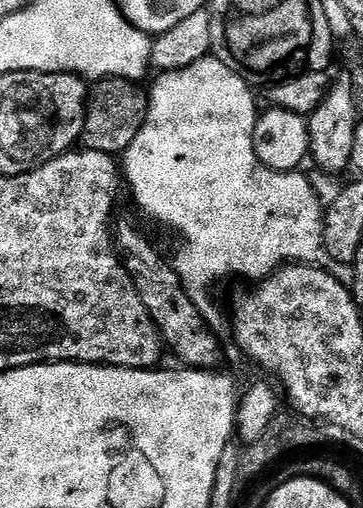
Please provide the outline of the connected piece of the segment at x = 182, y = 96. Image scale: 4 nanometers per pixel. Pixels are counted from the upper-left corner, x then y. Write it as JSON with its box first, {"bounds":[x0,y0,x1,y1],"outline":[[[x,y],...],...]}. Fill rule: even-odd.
{"bounds":[124,54,328,313],"outline":[[[209,54],[202,60],[193,62],[184,69],[174,69],[172,72],[162,72],[155,82],[154,89],[149,89],[150,109],[146,115],[144,126],[140,134],[136,134],[135,140],[124,153],[124,180],[130,184],[130,192],[134,195],[134,200],[155,220],[158,224],[163,224],[166,228],[175,228],[182,235],[183,244],[179,246],[178,253],[172,256],[172,263],[176,274],[180,278],[182,288],[192,298],[192,302],[198,307],[199,312],[209,313],[210,308],[210,288],[217,286],[221,280],[226,280],[229,276],[243,276],[249,282],[257,282],[271,276],[278,268],[283,268],[286,264],[313,264],[322,266],[327,263],[328,257],[326,249],[322,246],[322,235],[324,226],[322,218],[324,209],[322,204],[312,194],[310,176],[301,171],[277,172],[271,168],[266,168],[260,162],[260,158],[254,149],[254,124],[260,115],[260,107],[254,101],[255,89],[246,83],[243,76],[237,76],[231,68],[224,66],[217,56]]]}

